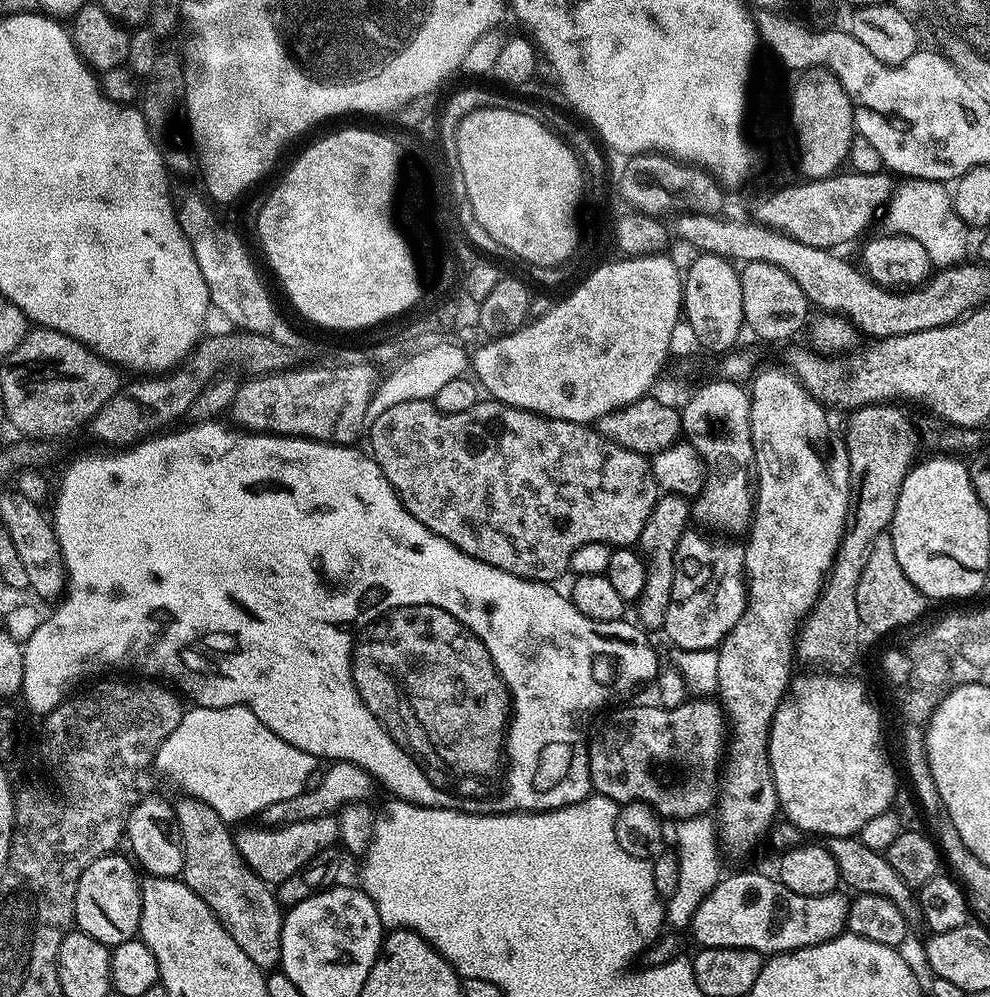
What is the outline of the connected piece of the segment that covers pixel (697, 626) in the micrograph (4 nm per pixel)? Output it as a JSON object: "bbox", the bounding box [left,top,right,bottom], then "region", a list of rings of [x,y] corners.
{"bbox":[662,530,748,650],"region":[[[689,530],[682,534],[674,558],[674,586],[670,606],[662,629],[679,650],[716,648],[748,608],[748,585],[744,569],[745,545],[736,540],[723,540],[720,534],[707,536]]]}

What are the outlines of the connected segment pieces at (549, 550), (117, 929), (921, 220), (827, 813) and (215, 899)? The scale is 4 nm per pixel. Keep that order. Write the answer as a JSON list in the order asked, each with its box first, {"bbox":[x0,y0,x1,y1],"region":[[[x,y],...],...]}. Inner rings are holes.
[{"bbox":[366,399,662,582],"region":[[[431,399],[399,403],[375,419],[367,429],[366,440],[367,436],[367,447],[372,459],[376,461],[382,474],[386,474],[390,486],[394,486],[404,509],[414,518],[418,518],[418,522],[422,522],[426,530],[446,538],[446,542],[450,542],[470,558],[486,562],[498,570],[506,570],[506,574],[514,574],[523,580],[556,582],[564,571],[569,571],[574,550],[590,542],[602,542],[609,546],[635,545],[642,534],[642,526],[646,526],[646,518],[650,518],[650,510],[654,510],[656,500],[662,494],[652,473],[649,457],[615,444],[591,425],[572,424],[569,420],[550,420],[547,416],[540,416],[524,408],[510,407],[499,400],[482,400],[462,414],[446,414],[438,410]]]},{"bbox":[75,854,140,946],"region":[[[109,854],[90,862],[78,878],[75,927],[109,946],[137,939],[140,931],[140,880],[129,864],[120,854]]]},{"bbox":[886,178,970,269],"region":[[[908,178],[895,189],[886,206],[887,231],[897,236],[914,238],[914,242],[919,242],[926,250],[926,254],[937,269],[950,268],[967,257],[964,255],[968,252],[968,233],[970,233],[969,226],[956,213],[953,193],[944,188],[947,187],[938,180]]]},{"bbox":[768,684,896,838],"region":[[[824,684],[809,700],[791,700],[781,703],[775,718],[772,719],[772,730],[768,733],[768,765],[772,768],[779,811],[794,827],[801,828],[804,832],[813,832],[816,835],[813,837],[816,838],[857,835],[862,826],[870,822],[870,818],[878,818],[878,814],[889,811],[893,807],[892,799],[896,796],[896,772],[880,745],[880,716],[876,713],[875,706],[864,700],[864,692],[856,684]]]},{"bbox":[174,798,284,970],"region":[[[191,798],[181,799],[182,802],[175,803],[174,811],[176,814],[176,824],[180,827],[180,843],[184,845],[184,870],[182,879],[184,885],[206,906],[210,906],[217,918],[222,922],[222,926],[242,946],[242,951],[250,957],[250,962],[254,962],[259,968],[272,970],[279,965],[280,955],[282,954],[282,926],[284,925],[284,912],[276,893],[258,874],[254,874],[248,868],[248,864],[240,857],[237,851],[234,834],[228,830],[229,825],[215,812],[210,806],[206,806],[199,800]]]}]

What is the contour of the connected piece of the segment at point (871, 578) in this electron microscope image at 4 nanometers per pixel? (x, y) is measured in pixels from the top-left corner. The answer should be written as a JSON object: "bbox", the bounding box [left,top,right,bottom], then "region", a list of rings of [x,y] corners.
{"bbox":[858,535,930,632],"region":[[[891,535],[879,536],[874,542],[870,558],[866,558],[866,570],[860,579],[858,594],[858,614],[861,625],[872,632],[892,632],[895,628],[904,628],[912,624],[927,608],[930,607],[928,597],[921,594],[918,586],[906,578],[906,570],[894,552]]]}

